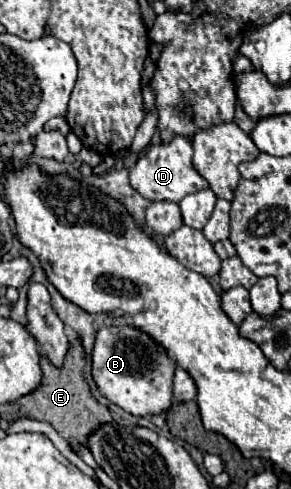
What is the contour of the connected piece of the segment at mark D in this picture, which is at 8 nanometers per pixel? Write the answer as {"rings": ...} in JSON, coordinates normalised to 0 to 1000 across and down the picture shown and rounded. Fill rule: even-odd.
{"rings":[[[601,278],[581,294],[519,294],[464,331],[464,339],[443,352],[450,380],[505,409],[581,409],[581,413],[622,413],[636,401],[670,397],[684,389],[718,384],[711,368],[663,344],[663,299],[649,282]]]}

